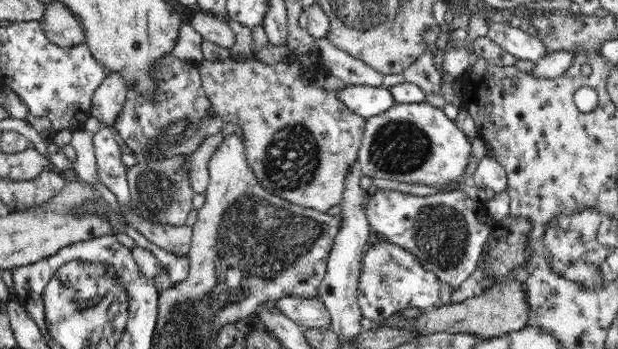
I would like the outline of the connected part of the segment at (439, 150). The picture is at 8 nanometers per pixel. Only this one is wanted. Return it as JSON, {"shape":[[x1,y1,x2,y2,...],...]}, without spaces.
{"shape":[[427,101,407,104,394,103,389,110,366,118,357,163,364,174,370,178,439,186,439,184,459,178,465,172,467,162,469,162,469,152,471,152,471,143,467,141,455,123,449,120,443,109,432,106]]}

